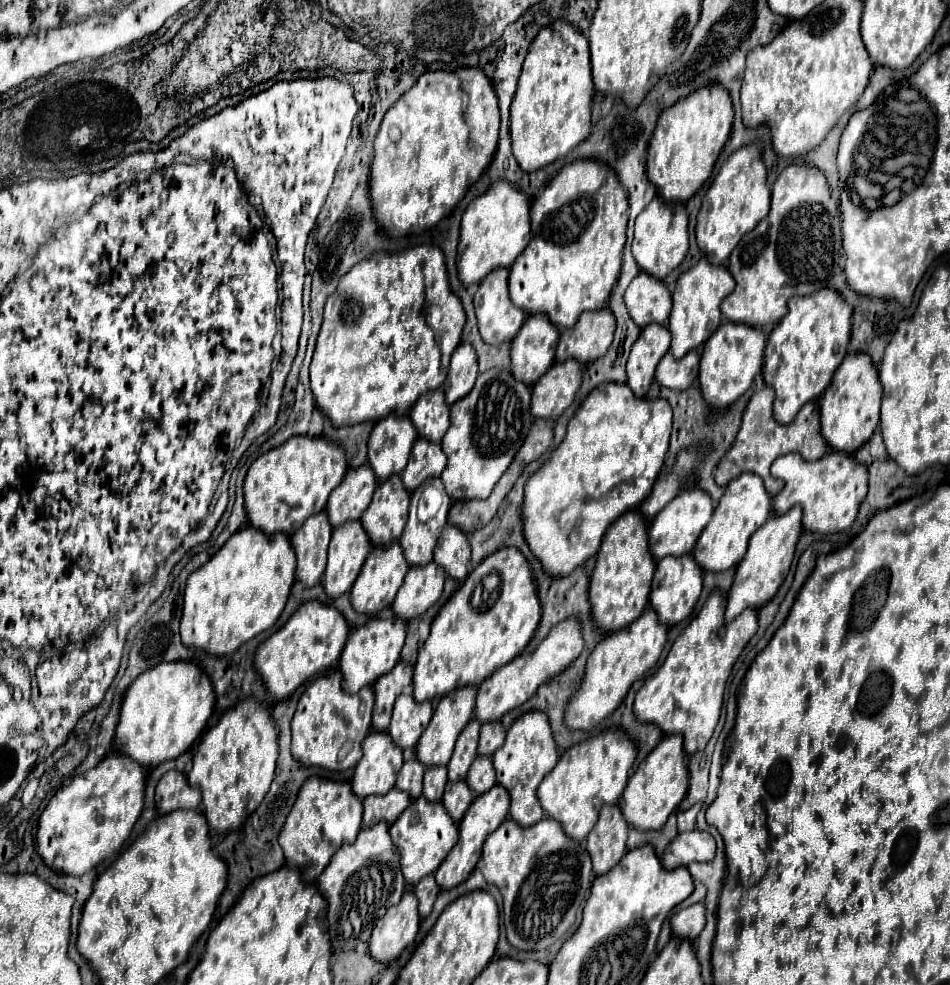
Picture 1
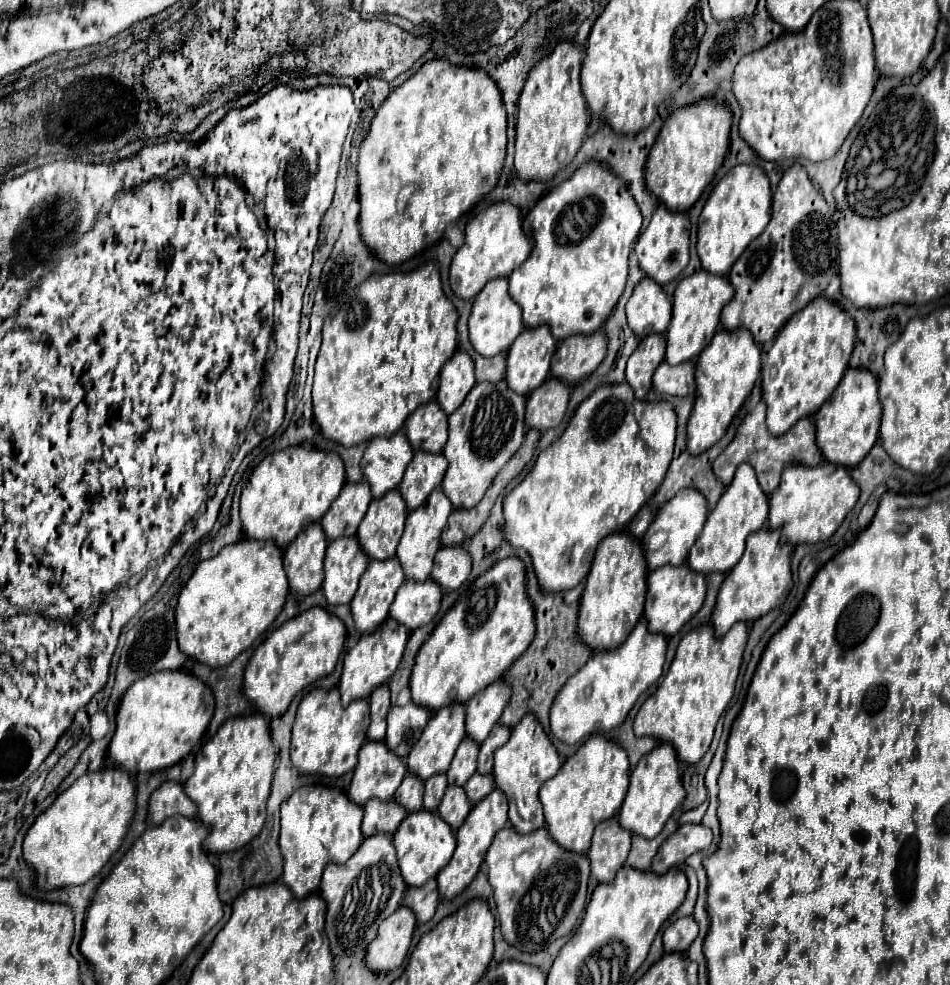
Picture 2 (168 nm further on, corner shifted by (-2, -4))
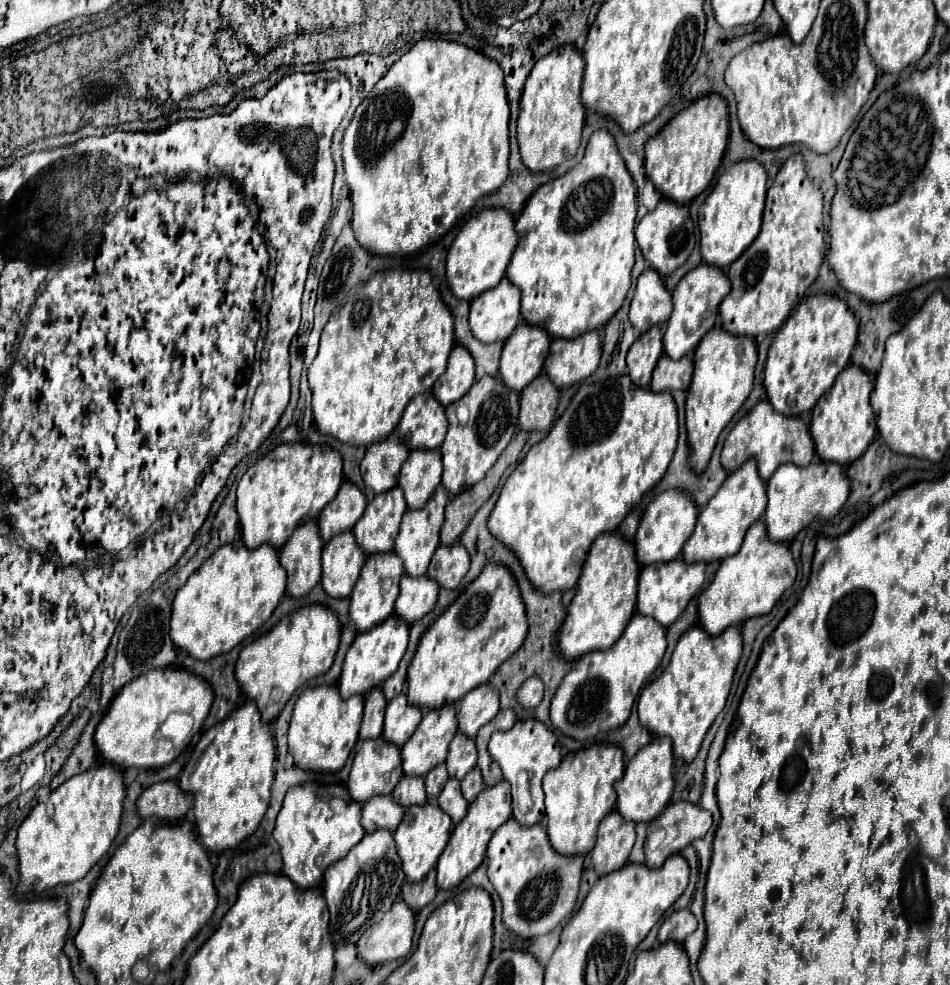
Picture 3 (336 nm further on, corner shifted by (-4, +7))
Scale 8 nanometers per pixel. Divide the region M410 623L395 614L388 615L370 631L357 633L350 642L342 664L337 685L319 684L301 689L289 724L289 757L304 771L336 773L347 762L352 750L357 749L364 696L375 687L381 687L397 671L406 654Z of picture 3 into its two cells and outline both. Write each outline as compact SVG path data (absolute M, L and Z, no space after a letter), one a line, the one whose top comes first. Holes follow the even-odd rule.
M395 614L388 615L382 623L372 627L370 631L357 633L350 642L342 664L342 673L337 684L342 699L350 699L352 695L366 696L366 693L381 687L391 675L397 671L400 661L406 654L409 642L410 623Z
M319 684L301 689L289 724L289 757L304 771L336 773L347 762L352 750L357 749L359 728L364 709L364 696L356 694L342 699L337 685Z

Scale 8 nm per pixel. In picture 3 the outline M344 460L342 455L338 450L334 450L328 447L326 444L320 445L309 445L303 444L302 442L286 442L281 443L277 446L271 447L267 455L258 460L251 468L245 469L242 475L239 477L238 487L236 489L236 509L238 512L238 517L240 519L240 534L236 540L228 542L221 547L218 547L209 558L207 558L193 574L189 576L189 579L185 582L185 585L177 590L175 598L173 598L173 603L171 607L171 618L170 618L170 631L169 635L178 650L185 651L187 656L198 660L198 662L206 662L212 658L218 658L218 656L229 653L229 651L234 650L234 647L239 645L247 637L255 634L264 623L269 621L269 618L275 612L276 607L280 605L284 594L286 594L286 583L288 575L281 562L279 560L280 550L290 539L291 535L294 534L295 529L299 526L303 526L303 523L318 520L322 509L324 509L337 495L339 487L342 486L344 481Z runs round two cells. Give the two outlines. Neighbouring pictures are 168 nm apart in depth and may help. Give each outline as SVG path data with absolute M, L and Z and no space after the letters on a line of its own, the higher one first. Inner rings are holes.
M283 442L271 447L266 456L245 469L237 482L239 537L245 547L255 550L267 543L273 549L282 550L297 527L317 521L322 509L335 498L344 481L343 469L340 452L326 444Z
M240 537L218 547L173 598L169 635L176 648L198 662L206 662L229 653L255 634L286 594L288 575L279 554L267 543L249 550Z

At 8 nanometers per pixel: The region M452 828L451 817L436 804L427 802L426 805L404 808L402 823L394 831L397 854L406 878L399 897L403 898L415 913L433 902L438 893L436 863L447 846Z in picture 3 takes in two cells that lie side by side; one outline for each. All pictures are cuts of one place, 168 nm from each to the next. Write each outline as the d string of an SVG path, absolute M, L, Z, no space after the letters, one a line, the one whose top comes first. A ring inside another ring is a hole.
M436 804L404 808L402 823L394 831L397 854L399 854L406 882L418 883L428 871L436 868L439 856L443 854L450 839L453 824L447 812Z
M433 868L431 871L428 871L427 875L424 875L423 879L420 879L418 883L405 881L399 897L403 898L407 906L417 913L425 908L426 905L433 902L436 893L438 893L436 868Z

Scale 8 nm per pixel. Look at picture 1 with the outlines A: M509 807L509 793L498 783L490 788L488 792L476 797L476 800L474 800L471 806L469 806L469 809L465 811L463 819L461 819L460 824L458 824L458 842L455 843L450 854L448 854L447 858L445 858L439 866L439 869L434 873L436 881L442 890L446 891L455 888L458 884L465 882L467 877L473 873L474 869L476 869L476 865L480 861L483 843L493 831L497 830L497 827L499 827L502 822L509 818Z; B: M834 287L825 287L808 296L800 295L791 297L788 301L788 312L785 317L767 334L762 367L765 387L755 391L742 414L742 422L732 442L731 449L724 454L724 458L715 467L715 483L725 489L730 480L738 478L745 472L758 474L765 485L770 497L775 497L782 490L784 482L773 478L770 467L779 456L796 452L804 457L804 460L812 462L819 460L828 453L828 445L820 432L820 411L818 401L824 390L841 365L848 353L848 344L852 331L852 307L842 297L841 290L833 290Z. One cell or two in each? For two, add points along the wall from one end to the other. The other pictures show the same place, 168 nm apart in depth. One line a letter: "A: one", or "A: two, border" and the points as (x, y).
A: one
B: two, border (766, 385), (773, 391), (772, 417), (779, 423), (788, 423), (808, 401), (816, 402)

